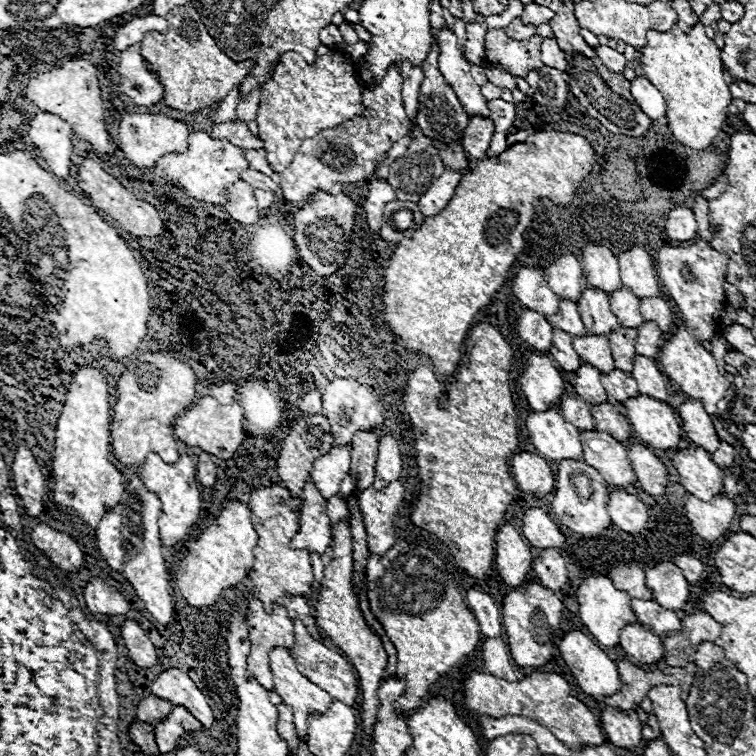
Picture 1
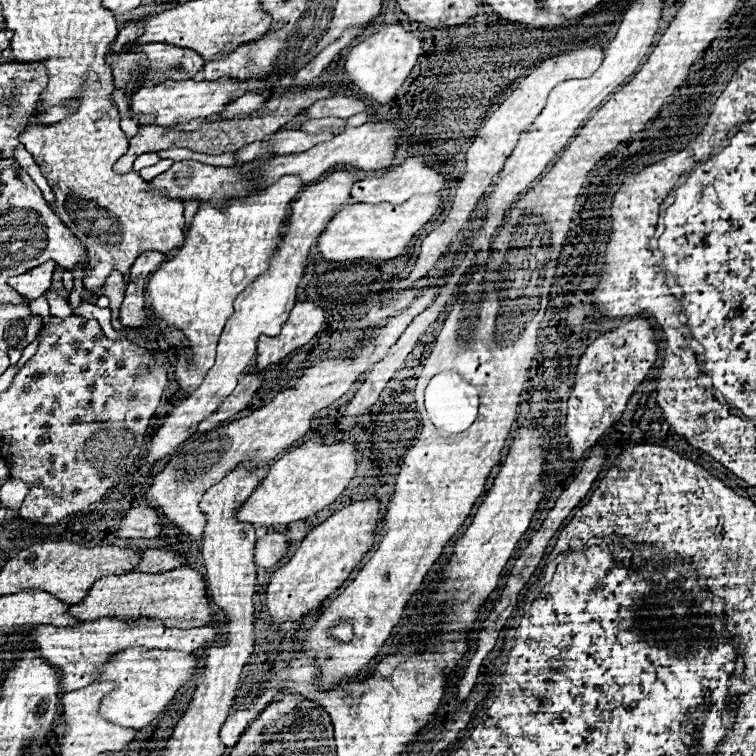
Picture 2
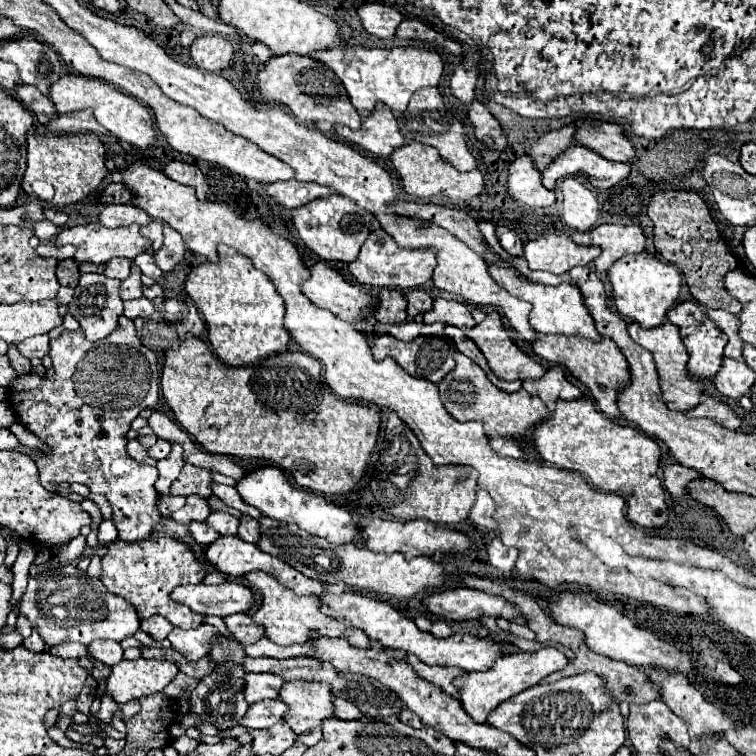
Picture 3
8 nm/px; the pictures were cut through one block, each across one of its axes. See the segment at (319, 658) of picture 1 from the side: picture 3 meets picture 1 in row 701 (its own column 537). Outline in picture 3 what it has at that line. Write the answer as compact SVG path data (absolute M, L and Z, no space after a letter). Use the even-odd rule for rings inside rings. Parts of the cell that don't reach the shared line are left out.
M542 334L538 342L532 342L534 354L538 354L542 360L562 364L570 370L572 376L576 376L582 384L586 384L598 402L600 410L608 414L610 418L618 418L618 406L616 406L616 392L628 384L628 362L620 348L610 340L602 338L600 342L592 342L590 338L566 338L556 334Z

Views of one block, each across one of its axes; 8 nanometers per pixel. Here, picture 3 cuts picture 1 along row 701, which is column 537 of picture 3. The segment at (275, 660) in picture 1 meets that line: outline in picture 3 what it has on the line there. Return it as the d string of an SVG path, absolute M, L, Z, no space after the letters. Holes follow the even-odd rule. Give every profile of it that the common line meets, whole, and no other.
M488 266L488 272L492 274L492 278L506 288L510 294L524 298L526 302L532 304L532 312L530 312L530 326L540 332L540 334L566 334L566 336L584 336L590 338L594 342L598 342L602 336L596 332L594 320L588 314L584 302L582 302L582 294L574 284L558 284L558 286L548 286L548 284L538 284L526 278L520 278L518 270L508 270L506 266Z

